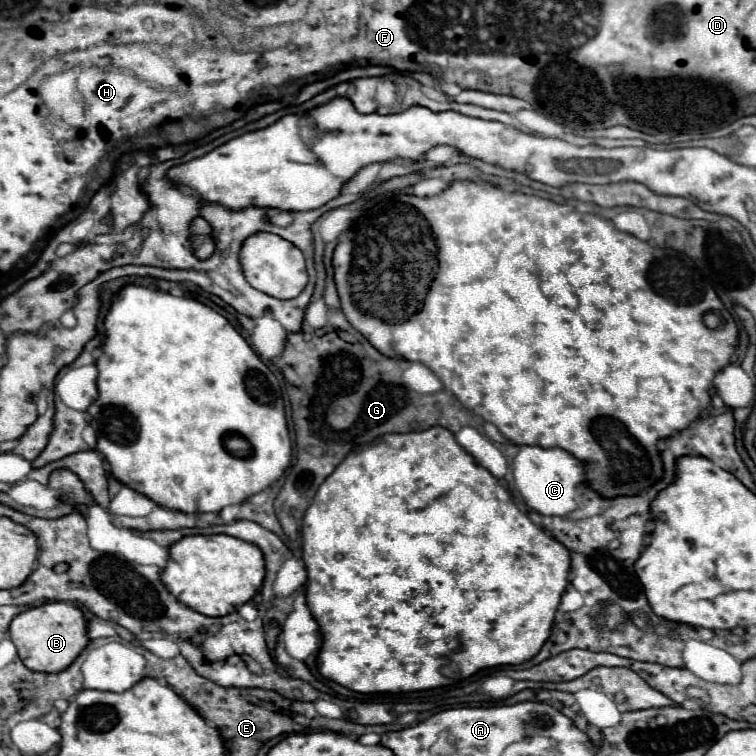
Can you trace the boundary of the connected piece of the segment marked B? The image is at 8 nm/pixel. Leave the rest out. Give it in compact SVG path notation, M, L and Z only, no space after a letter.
M44 603L16 615L10 623L10 639L18 649L18 657L30 671L60 673L64 671L88 645L86 619L82 611L72 603Z

